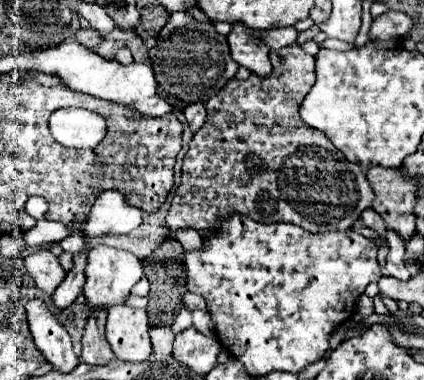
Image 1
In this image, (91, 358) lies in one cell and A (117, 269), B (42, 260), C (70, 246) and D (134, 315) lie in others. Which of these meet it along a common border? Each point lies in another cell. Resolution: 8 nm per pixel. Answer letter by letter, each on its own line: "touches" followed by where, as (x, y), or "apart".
A: touches (98, 310)
B: apart
C: apart
D: touches (106, 337)

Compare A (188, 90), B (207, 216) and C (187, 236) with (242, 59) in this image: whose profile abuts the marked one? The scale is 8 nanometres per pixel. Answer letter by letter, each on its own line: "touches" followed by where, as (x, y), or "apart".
A: touches (230, 53)
B: touches (271, 68)
C: apart

